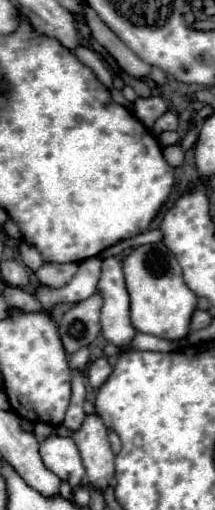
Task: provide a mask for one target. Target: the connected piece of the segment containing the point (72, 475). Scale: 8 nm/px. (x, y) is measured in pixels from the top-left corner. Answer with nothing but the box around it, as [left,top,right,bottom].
[40,435,84,487]

